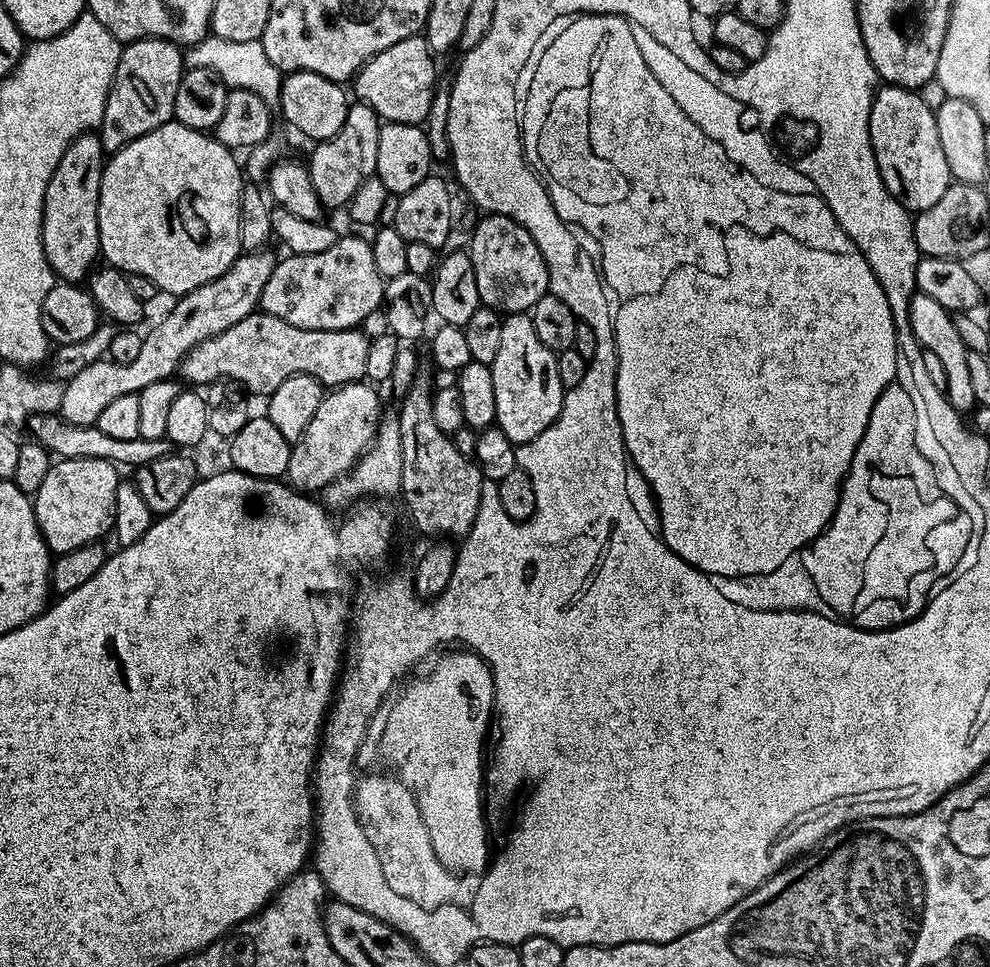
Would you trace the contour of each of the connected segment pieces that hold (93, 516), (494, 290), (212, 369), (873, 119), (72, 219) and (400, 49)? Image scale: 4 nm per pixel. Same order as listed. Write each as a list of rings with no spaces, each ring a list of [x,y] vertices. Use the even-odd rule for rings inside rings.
[[[60,458],[53,463],[42,486],[38,486],[34,493],[36,521],[42,538],[48,543],[49,553],[78,550],[78,546],[99,541],[100,535],[111,529],[116,497],[116,491],[112,488],[112,475],[117,471],[117,465],[98,458]]]
[[[484,214],[472,232],[470,255],[474,262],[474,276],[478,278],[478,294],[483,307],[494,308],[501,314],[527,313],[548,292],[548,267],[530,234],[518,222],[505,216]]]
[[[259,310],[251,312],[242,322],[234,322],[230,330],[222,330],[222,334],[214,334],[214,338],[206,338],[206,342],[198,342],[182,359],[178,376],[181,381],[189,380],[189,385],[209,386],[217,381],[232,381],[242,387],[245,393],[257,392],[261,398],[271,396],[286,378],[309,376],[314,378],[325,389],[338,388],[342,384],[355,384],[365,379],[366,350],[369,337],[360,333],[359,327],[346,330],[302,330],[298,326],[290,326],[290,322],[282,322],[282,318],[274,318],[268,312]]]
[[[877,87],[870,106],[870,142],[886,190],[913,214],[934,206],[954,183],[950,166],[946,166],[946,154],[942,154],[942,142],[938,142],[936,114],[922,102],[919,91]]]
[[[81,132],[78,138],[66,146],[66,154],[58,162],[50,182],[46,186],[46,198],[44,199],[44,217],[42,218],[42,230],[40,241],[44,247],[44,253],[53,273],[64,282],[80,282],[87,277],[93,268],[97,267],[100,256],[100,235],[98,234],[98,198],[102,186],[102,174],[106,163],[106,153],[99,135],[92,132]]]
[[[417,34],[394,42],[382,54],[366,61],[354,77],[355,99],[369,104],[381,121],[389,124],[419,124],[432,112],[432,99],[436,96],[436,60],[428,41]]]

